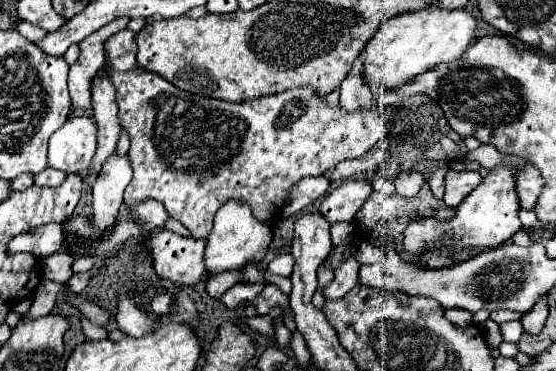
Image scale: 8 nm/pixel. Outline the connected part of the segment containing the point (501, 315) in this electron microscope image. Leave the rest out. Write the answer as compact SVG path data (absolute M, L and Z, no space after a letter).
M505 309L495 310L490 313L490 319L495 321L497 324L520 318L521 318L520 313Z

